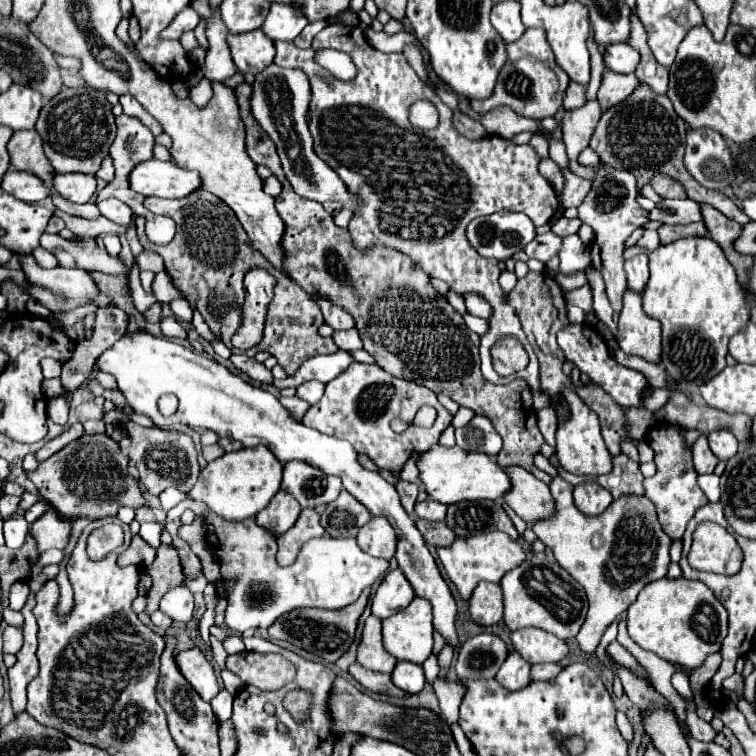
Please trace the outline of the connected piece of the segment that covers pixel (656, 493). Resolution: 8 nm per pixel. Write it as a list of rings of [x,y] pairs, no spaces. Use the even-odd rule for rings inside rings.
[[[657,425],[650,429],[647,435],[647,443],[655,451],[655,465],[657,473],[651,479],[645,479],[645,495],[655,503],[659,523],[663,531],[671,539],[681,539],[683,531],[693,517],[695,509],[703,507],[709,503],[701,487],[697,485],[697,473],[693,469],[691,461],[691,451],[685,449],[681,429],[677,425]]]

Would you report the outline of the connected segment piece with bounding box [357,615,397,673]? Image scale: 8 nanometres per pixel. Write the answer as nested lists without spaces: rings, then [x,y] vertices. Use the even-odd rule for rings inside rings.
[[[369,617],[365,621],[365,629],[363,629],[363,639],[359,645],[359,653],[357,653],[357,663],[363,665],[365,669],[373,669],[373,671],[383,671],[383,673],[391,673],[395,669],[397,659],[387,653],[387,649],[383,647],[383,637],[381,637],[381,619],[379,617]]]

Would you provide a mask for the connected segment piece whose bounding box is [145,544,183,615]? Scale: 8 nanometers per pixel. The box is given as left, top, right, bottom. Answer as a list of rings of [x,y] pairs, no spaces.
[[[162,544],[156,552],[153,563],[147,567],[147,573],[151,575],[153,585],[147,595],[145,611],[151,615],[159,607],[159,599],[165,595],[165,591],[173,589],[173,585],[183,583],[183,567],[177,549]]]

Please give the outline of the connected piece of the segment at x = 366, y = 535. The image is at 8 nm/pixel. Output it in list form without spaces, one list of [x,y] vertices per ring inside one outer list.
[[[373,517],[365,527],[359,529],[357,543],[373,557],[391,559],[397,549],[397,535],[385,517]]]

